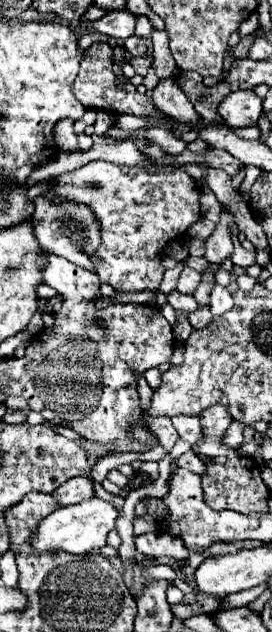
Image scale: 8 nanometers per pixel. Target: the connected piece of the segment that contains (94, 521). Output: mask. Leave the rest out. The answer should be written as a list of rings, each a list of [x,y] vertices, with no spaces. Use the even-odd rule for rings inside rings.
[[[92,498],[88,502],[80,502],[74,506],[64,506],[46,516],[38,530],[32,536],[32,546],[36,550],[66,550],[72,554],[96,552],[108,542],[108,532],[115,529],[118,512],[112,504],[104,502],[102,498]]]

